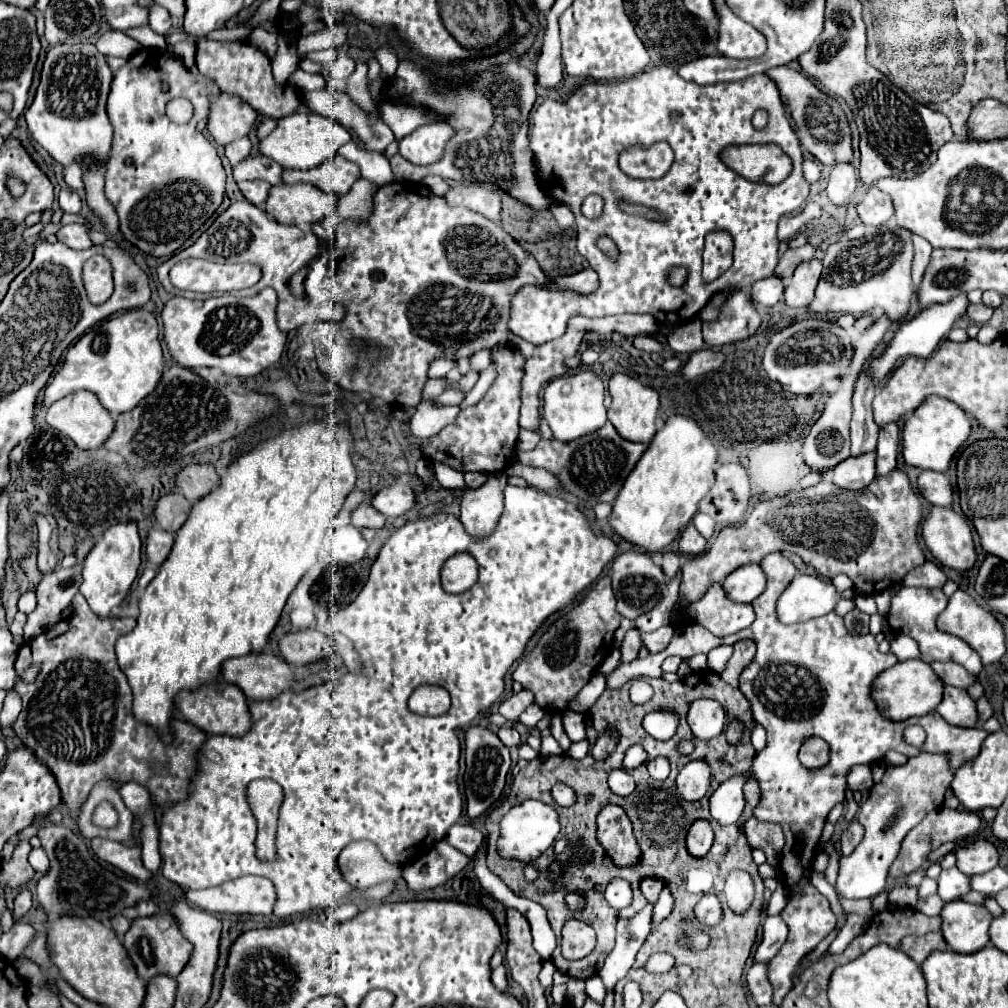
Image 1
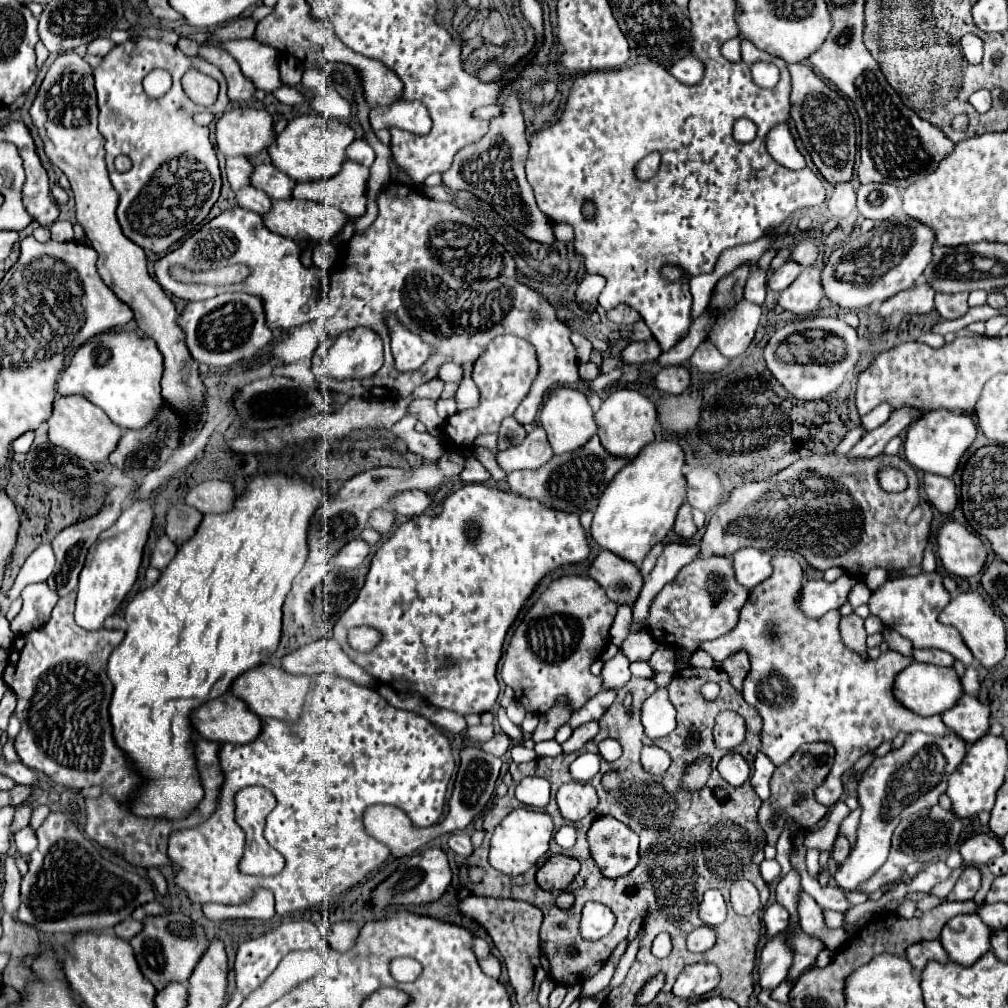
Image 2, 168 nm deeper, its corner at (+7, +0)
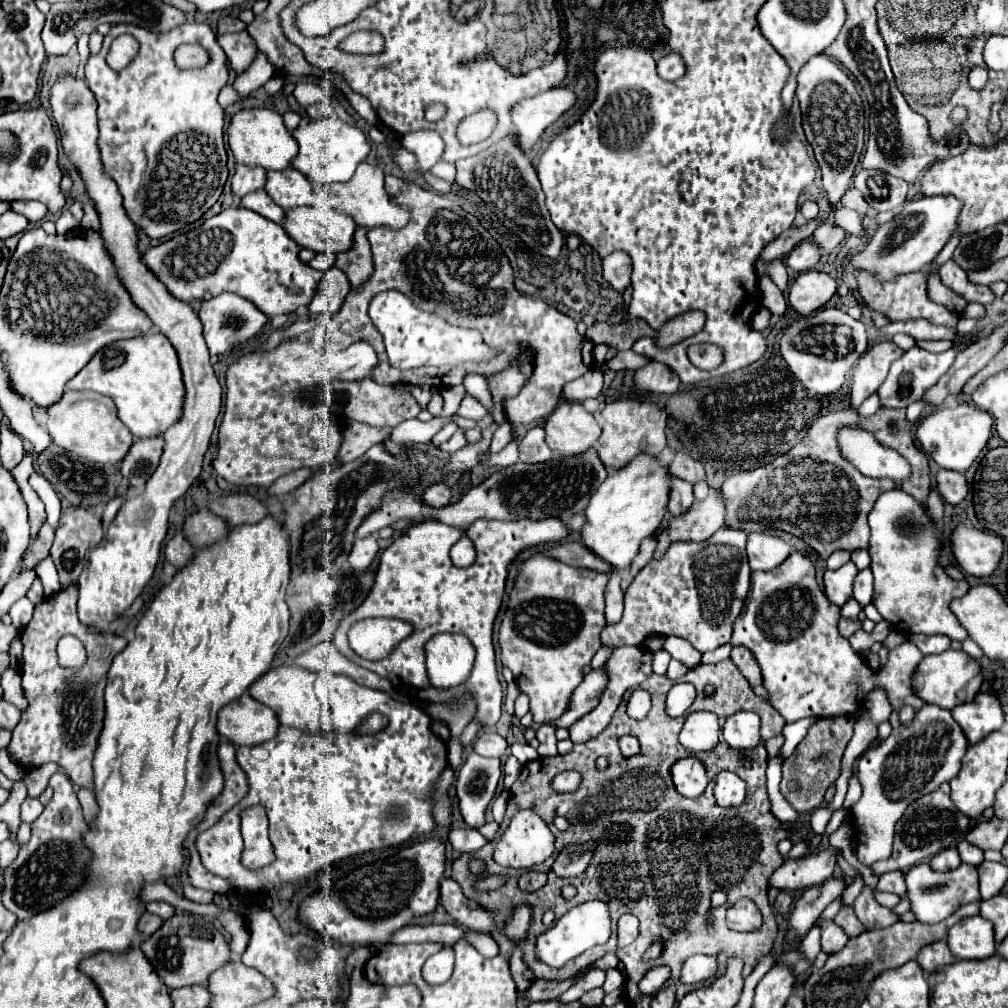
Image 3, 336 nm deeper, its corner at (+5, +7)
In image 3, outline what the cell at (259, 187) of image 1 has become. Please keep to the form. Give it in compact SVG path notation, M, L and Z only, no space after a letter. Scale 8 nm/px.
M254 190L254 192L246 194L240 204L242 204L244 208L250 208L250 210L266 216L266 218L272 220L272 222L282 224L282 220L284 220L284 210L274 204L274 200L266 194L266 190Z

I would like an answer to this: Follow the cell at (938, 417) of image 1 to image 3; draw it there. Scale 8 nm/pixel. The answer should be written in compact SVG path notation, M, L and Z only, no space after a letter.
M960 404L956 408L938 408L920 420L916 428L916 440L920 450L930 456L940 468L966 472L970 464L978 458L982 448L986 446L992 434L992 418L984 410L968 404Z

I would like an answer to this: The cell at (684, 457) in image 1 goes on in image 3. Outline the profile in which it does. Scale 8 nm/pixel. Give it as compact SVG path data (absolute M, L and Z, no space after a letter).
M638 454L628 466L610 472L590 498L590 504L584 512L586 524L582 528L582 542L602 560L612 564L614 570L620 572L630 568L638 554L640 542L658 530L666 514L670 482L672 476L668 468L662 466L658 456L650 454Z

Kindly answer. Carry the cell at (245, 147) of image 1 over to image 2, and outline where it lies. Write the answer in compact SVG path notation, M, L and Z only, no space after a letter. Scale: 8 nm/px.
M228 157L226 159L226 173L232 191L242 189L244 185L250 185L250 175L252 175L252 163L246 157Z

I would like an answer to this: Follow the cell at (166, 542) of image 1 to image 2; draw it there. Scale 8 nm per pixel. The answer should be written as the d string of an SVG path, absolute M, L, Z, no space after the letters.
M162 535L158 541L156 541L156 545L154 545L154 549L152 549L152 555L150 555L150 565L152 567L156 567L156 569L164 569L172 559L174 559L174 555L176 555L176 551L178 551L178 547L166 537L166 535Z

